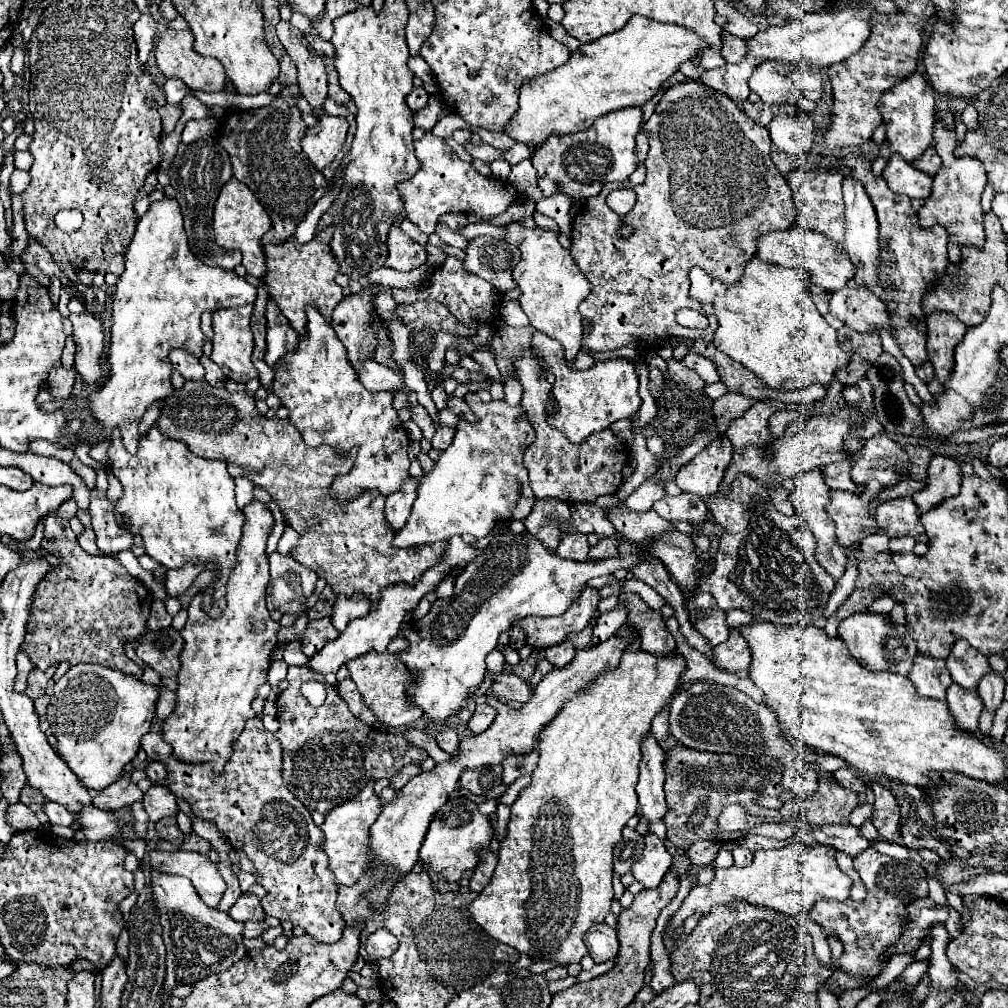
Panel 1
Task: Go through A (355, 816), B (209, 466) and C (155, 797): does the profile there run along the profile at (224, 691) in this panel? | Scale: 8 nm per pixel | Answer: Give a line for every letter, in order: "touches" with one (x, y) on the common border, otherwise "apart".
A: apart
B: touches (236, 553)
C: apart

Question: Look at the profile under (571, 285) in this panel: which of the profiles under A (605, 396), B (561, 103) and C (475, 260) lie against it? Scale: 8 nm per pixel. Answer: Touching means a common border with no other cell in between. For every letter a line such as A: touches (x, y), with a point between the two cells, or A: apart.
A: touches (556, 340)
B: apart
C: touches (517, 260)

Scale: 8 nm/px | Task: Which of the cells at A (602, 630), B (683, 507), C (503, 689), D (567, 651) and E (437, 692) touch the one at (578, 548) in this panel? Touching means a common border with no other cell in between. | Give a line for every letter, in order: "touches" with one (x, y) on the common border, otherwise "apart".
A: apart
B: apart
C: apart
D: apart
E: touches (569, 558)

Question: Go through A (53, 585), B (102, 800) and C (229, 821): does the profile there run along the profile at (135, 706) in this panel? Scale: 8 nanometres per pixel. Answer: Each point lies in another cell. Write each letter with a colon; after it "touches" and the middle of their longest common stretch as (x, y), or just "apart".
A: touches (108, 666)
B: touches (105, 786)
C: touches (143, 737)

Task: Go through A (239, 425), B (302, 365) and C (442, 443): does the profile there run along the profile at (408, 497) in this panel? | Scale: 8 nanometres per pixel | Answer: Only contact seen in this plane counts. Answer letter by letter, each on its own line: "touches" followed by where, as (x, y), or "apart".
A: touches (386, 517)
B: touches (400, 486)
C: apart

